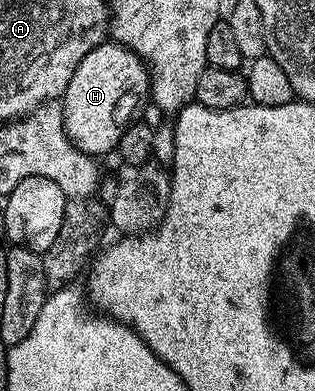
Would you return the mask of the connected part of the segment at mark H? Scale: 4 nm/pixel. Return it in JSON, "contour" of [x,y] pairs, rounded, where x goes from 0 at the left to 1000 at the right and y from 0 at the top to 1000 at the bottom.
{"contour":[[[314,110],[286,125],[286,136],[273,136],[273,146],[260,146],[260,166],[235,176],[235,197],[222,197],[222,217],[210,217],[197,246],[203,327],[229,368],[289,402],[314,402],[340,386],[365,389],[387,340],[400,340],[473,253],[470,161],[387,110]]]}

